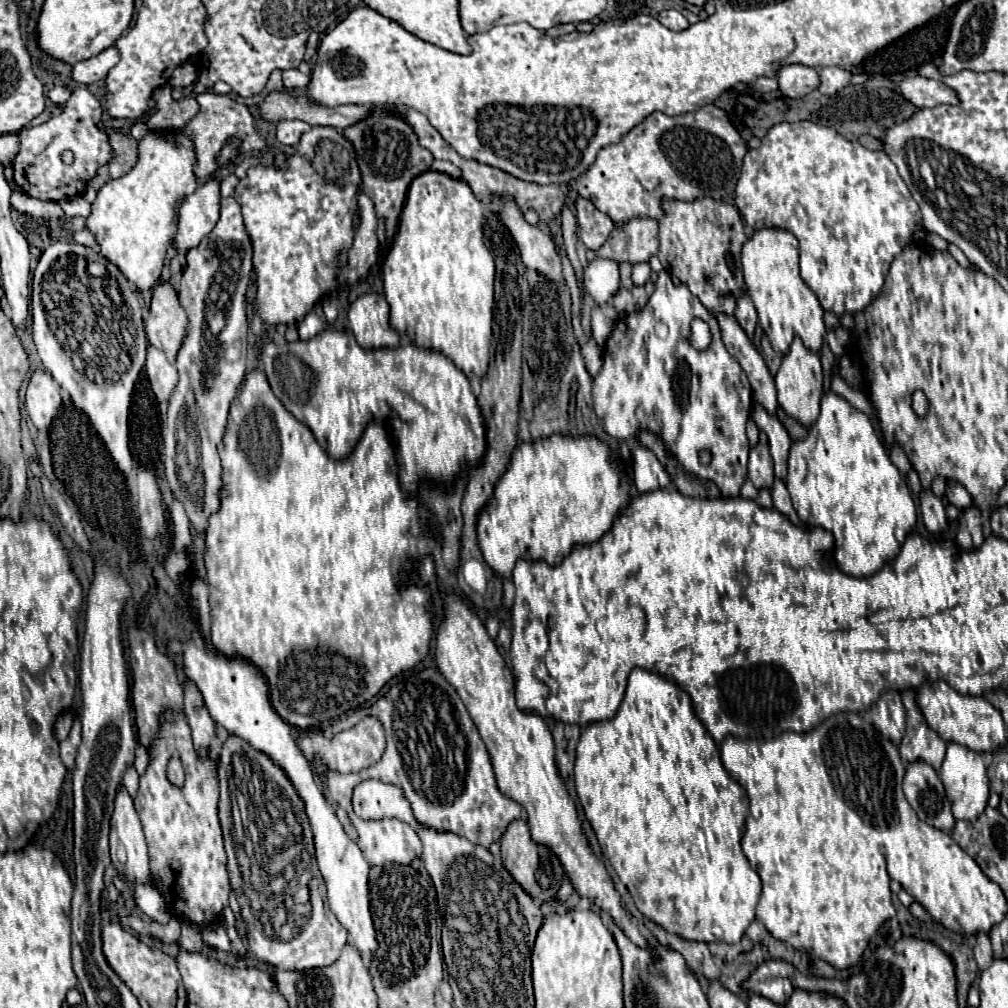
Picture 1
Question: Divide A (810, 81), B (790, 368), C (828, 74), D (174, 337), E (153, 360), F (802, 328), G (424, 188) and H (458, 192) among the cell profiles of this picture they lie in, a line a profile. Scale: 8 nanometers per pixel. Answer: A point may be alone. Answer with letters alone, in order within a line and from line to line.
A
B
C
D
E
F
G H

